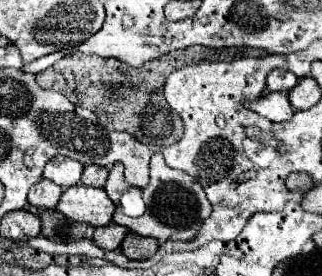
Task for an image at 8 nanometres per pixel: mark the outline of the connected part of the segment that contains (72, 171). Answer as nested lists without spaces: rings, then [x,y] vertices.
[[[56,156],[52,158],[46,166],[44,166],[44,178],[56,182],[58,186],[62,186],[64,190],[78,184],[80,182],[80,174],[82,174],[82,164],[66,158],[66,156]]]

